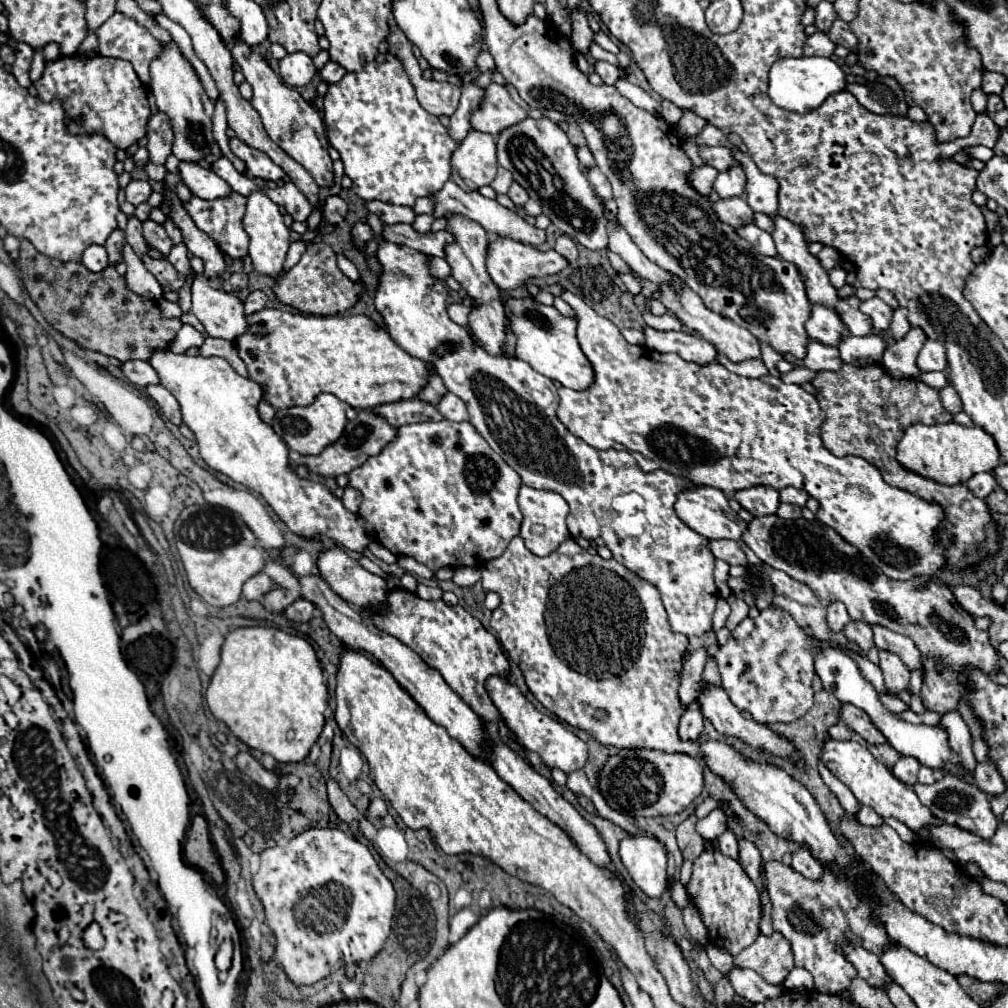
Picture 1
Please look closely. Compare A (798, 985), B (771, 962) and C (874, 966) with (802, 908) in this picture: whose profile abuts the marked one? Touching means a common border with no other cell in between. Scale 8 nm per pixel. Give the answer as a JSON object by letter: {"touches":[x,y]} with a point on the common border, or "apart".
{"A":{"touches":[809,972]},"B":{"touches":[789,944]},"C":{"touches":[852,962]}}

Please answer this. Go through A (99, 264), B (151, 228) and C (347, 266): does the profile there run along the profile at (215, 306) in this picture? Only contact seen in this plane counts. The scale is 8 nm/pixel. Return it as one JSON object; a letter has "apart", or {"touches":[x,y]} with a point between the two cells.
{"A":"apart","B":"apart","C":"apart"}

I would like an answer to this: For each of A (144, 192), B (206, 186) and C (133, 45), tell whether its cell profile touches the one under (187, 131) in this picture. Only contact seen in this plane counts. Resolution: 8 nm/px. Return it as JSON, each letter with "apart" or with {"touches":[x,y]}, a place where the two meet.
{"A":"apart","B":{"touches":[190,162]},"C":{"touches":[151,63]}}

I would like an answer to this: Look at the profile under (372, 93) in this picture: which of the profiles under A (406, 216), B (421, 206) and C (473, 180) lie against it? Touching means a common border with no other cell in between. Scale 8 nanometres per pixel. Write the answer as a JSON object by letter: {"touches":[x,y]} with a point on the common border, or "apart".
{"A":{"touches":[388,203]},"B":{"touches":[421,197]},"C":{"touches":[450,161]}}

